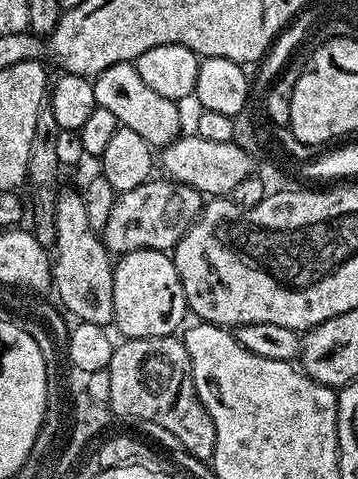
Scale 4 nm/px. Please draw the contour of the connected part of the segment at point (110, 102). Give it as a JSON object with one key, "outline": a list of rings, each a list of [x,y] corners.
{"outline":[[[121,63],[104,69],[93,80],[96,101],[99,107],[108,109],[116,116],[116,121],[123,127],[132,129],[132,133],[140,133],[151,148],[161,149],[173,143],[183,134],[182,115],[178,112],[179,104],[168,97],[160,97],[136,73],[133,63]]]}

